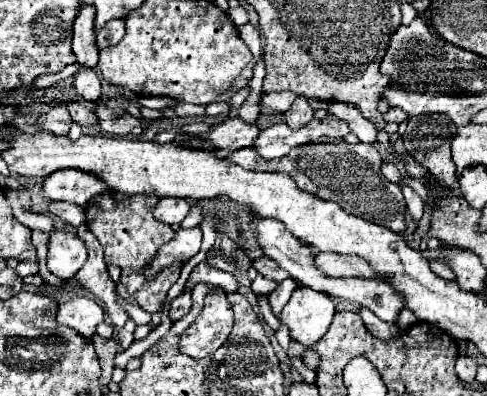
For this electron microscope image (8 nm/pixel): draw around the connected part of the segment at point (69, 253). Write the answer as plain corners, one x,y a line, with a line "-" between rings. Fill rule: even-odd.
51,232
49,238
49,254
47,254
47,270
61,280
69,280
77,274
77,270
87,260
87,248
69,232

